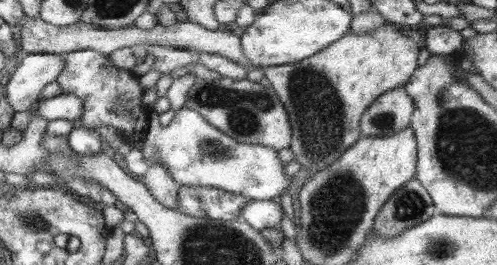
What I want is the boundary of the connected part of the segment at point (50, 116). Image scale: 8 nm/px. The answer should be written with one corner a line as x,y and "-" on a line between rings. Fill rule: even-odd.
62,94
52,99
39,96
37,103
39,111
34,111
34,113
41,115
47,122
58,119
79,120
84,111
83,101
75,95

